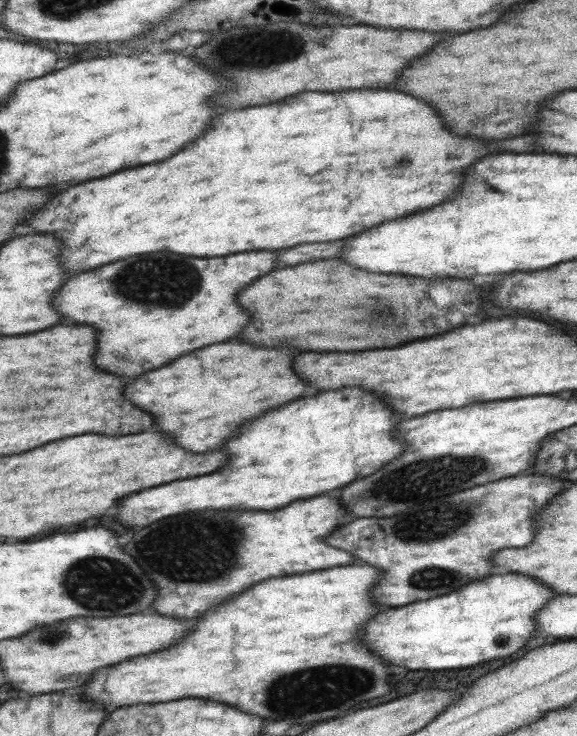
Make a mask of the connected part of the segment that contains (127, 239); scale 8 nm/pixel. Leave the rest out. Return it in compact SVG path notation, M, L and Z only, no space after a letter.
M343 90L333 94L297 94L293 98L285 98L285 102L275 102L267 106L255 106L235 112L225 112L219 118L213 118L211 128L205 132L205 136L199 136L193 144L181 148L173 158L167 158L165 162L157 162L153 166L137 166L133 170L123 170L117 174L109 174L105 178L89 180L83 184L77 184L73 188L63 190L59 196L55 196L41 212L35 214L35 218L29 220L29 226L37 228L37 232L55 234L61 238L61 266L71 272L81 272L89 268L97 268L115 260L135 256L135 254L149 254L159 250L169 250L173 254L187 254L193 258L213 258L213 256L227 256L235 252L249 252L249 250L281 250L291 248L295 244L311 244L311 242L333 242L347 238L351 234L357 234L361 230L367 230L371 226L377 226L385 220L393 218L405 218L411 212L421 212L431 206L437 206L443 200L449 200L455 196L455 192L461 186L465 168L477 162L479 158L491 154L491 148L475 138L459 138L453 136L443 128L443 122L439 120L437 112L423 104L421 100L403 94L403 92L389 92L389 90Z

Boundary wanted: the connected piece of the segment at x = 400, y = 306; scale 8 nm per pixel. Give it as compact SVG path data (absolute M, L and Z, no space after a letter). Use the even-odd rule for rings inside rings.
M339 258L269 272L241 290L237 302L249 312L245 334L237 334L241 342L269 348L291 344L293 348L311 352L403 346L413 342L413 338L431 338L459 328L461 320L479 312L479 292L465 278L425 280L403 274L373 274L349 266ZM431 304L435 308L431 308Z

